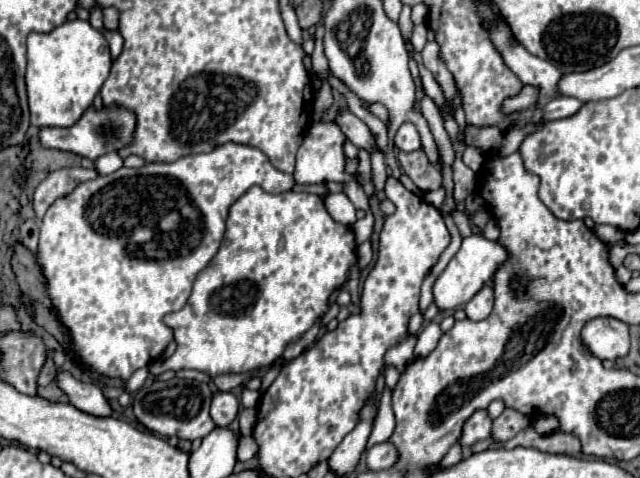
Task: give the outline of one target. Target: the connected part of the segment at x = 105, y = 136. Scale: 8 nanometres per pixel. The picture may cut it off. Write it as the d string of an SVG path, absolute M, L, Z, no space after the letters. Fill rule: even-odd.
M109 104L109 106L103 106L99 110L95 106L89 106L73 126L69 126L69 128L41 128L39 138L41 138L41 144L45 148L67 150L67 152L97 160L103 154L117 152L117 150L129 146L133 142L135 126L137 126L137 116L133 110L129 110L125 106Z

